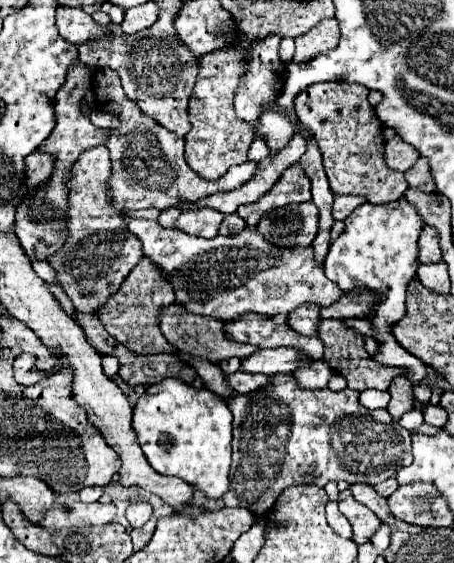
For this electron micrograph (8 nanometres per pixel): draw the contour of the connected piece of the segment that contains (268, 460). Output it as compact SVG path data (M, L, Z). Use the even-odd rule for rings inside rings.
M274 375L272 387L254 391L250 395L236 395L228 399L228 407L234 415L234 441L232 441L232 467L230 467L230 487L222 495L226 507L246 507L258 517L268 511L278 495L290 485L314 483L324 487L328 481L346 483L368 483L378 485L396 475L404 465L412 463L410 445L412 435L402 425L394 423L386 409L366 409L358 403L358 391L310 391L302 389L290 375Z

